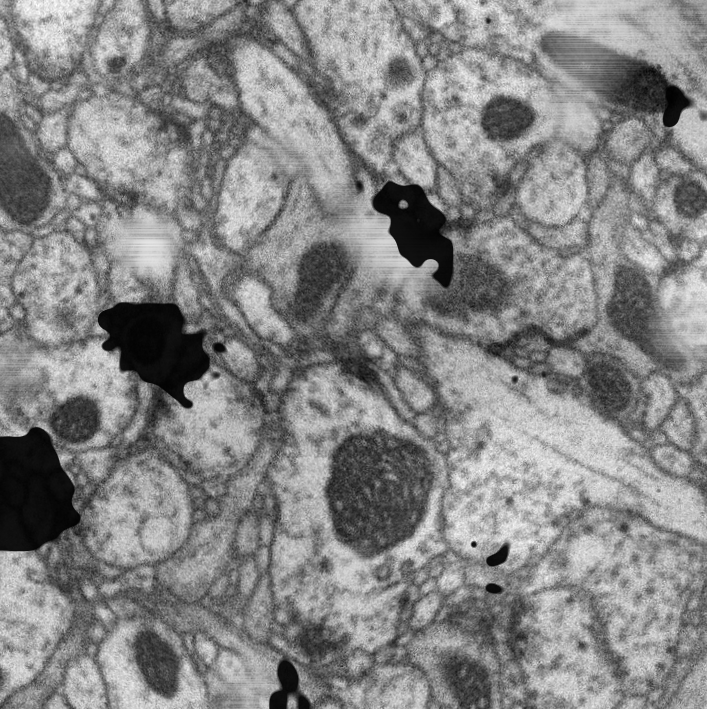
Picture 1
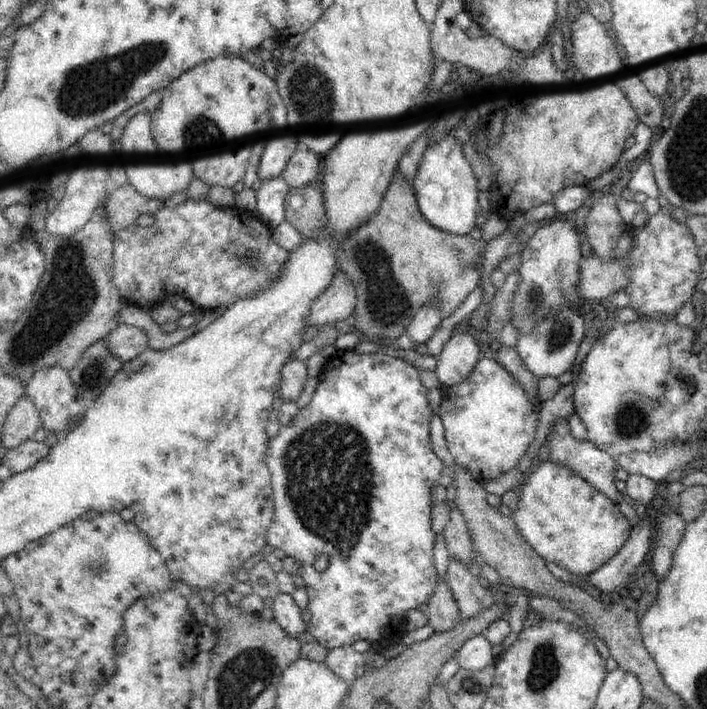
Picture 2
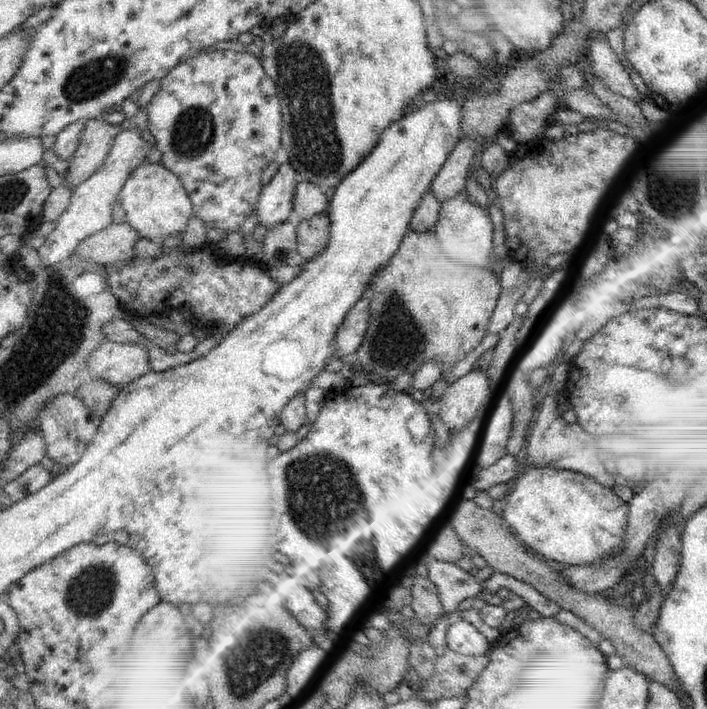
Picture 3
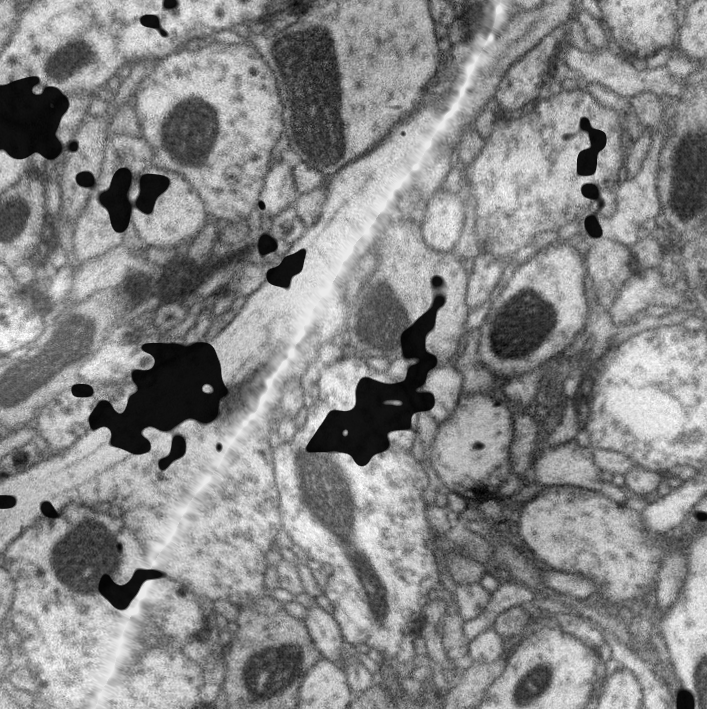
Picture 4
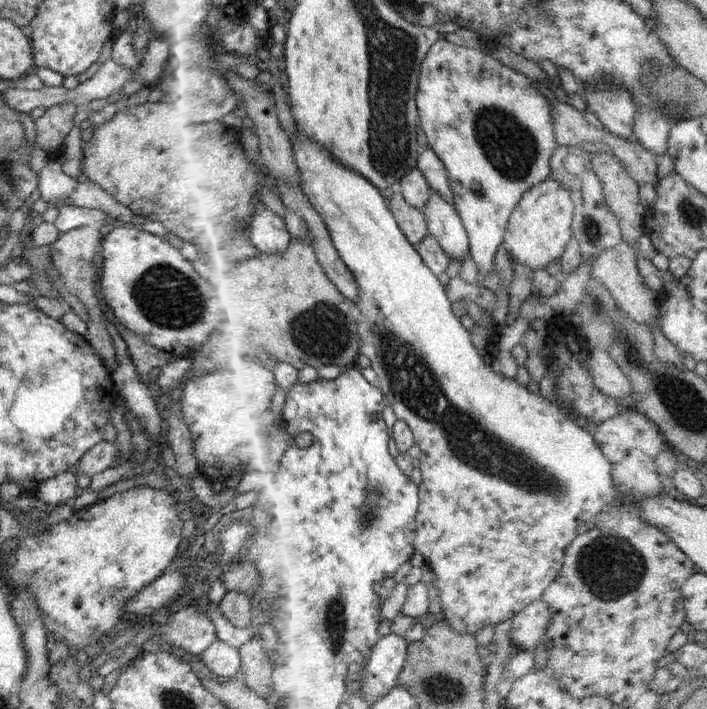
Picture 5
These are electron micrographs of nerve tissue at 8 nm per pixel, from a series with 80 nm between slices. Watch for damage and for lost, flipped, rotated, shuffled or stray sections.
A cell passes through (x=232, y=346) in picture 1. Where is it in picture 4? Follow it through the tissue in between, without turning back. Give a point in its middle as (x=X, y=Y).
(x=441, y=391)

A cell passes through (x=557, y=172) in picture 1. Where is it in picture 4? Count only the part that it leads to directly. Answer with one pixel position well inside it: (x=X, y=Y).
(x=171, y=214)

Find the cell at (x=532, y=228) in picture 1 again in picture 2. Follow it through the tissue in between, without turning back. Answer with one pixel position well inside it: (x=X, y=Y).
(x=125, y=205)

